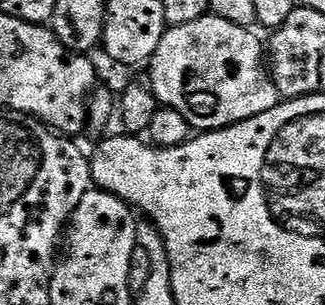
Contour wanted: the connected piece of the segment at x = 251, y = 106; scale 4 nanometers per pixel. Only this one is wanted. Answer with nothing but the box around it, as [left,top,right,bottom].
[148,16,280,132]

